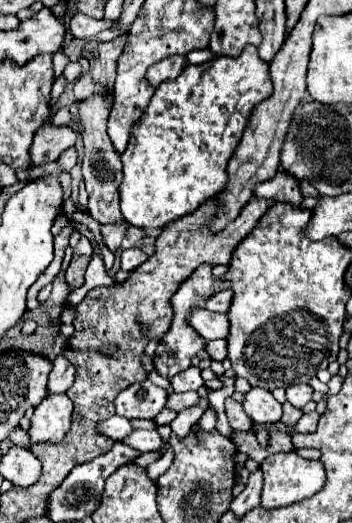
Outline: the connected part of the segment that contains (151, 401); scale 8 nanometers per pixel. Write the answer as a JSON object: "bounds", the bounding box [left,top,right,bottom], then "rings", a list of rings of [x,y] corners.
{"bounds":[116,380,168,420],"rings":[[[150,380],[134,382],[126,390],[122,390],[116,400],[116,414],[124,418],[146,418],[152,420],[160,414],[160,410],[166,406],[168,392],[160,386],[154,386]]]}

